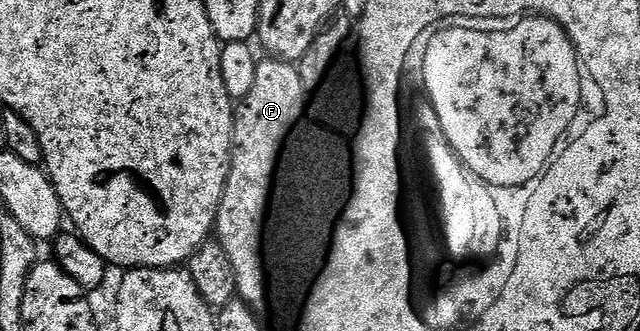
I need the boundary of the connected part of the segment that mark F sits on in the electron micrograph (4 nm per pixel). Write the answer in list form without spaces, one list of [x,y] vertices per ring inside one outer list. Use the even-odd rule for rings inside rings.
[[[268,56],[265,59],[258,61],[254,84],[250,92],[239,99],[234,110],[230,172],[214,227],[215,241],[226,248],[226,256],[230,256],[230,264],[234,267],[236,293],[253,308],[263,307],[266,302],[266,219],[276,163],[280,161],[284,143],[306,113],[306,91],[299,69],[278,58]]]

